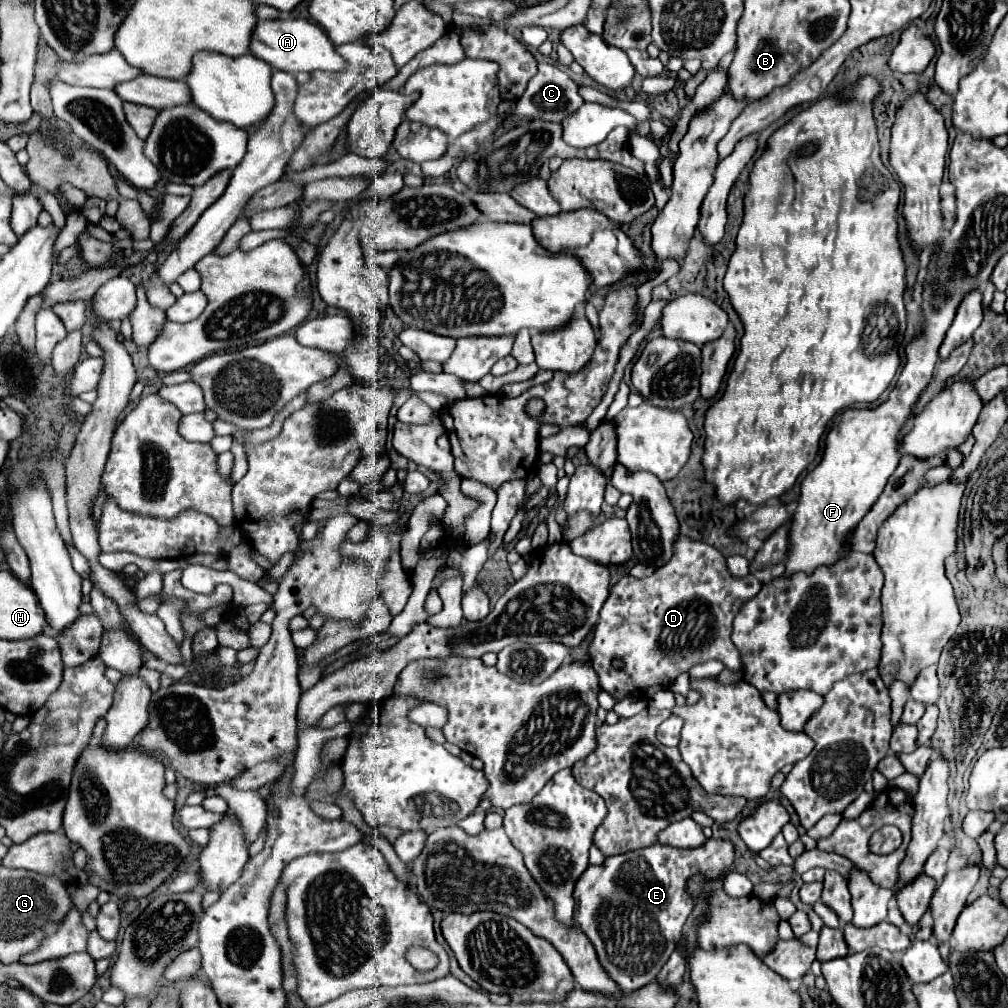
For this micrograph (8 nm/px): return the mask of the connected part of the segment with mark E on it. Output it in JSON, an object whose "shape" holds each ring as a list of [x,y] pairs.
{"shape":[[[709,839],[705,845],[695,849],[679,849],[655,843],[645,849],[629,851],[625,855],[611,855],[601,865],[589,865],[583,871],[573,889],[575,899],[573,919],[577,921],[579,915],[579,925],[595,945],[601,965],[625,993],[633,993],[653,983],[661,967],[667,963],[669,955],[675,951],[681,939],[681,927],[685,925],[687,917],[695,907],[695,901],[687,895],[689,875],[693,875],[695,871],[703,871],[707,883],[721,879],[721,875],[733,865],[733,857],[735,857],[733,845],[721,839]]]}

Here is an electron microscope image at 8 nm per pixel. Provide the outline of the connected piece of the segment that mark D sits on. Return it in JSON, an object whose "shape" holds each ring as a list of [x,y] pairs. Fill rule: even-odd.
{"shape":[[[679,535],[673,543],[673,557],[667,565],[663,565],[661,569],[657,569],[653,575],[645,579],[635,579],[631,575],[625,575],[611,589],[601,609],[601,615],[589,645],[589,655],[599,675],[601,689],[609,691],[617,699],[623,699],[629,695],[649,699],[649,695],[653,695],[655,691],[667,689],[681,673],[689,671],[691,665],[705,663],[707,659],[719,659],[729,669],[741,669],[737,647],[733,647],[733,641],[731,641],[733,619],[741,609],[741,603],[757,595],[759,589],[761,589],[761,581],[755,575],[747,575],[741,579],[731,577],[725,565],[725,557],[715,547]],[[613,659],[621,659],[625,667],[613,669],[611,667]]]}

